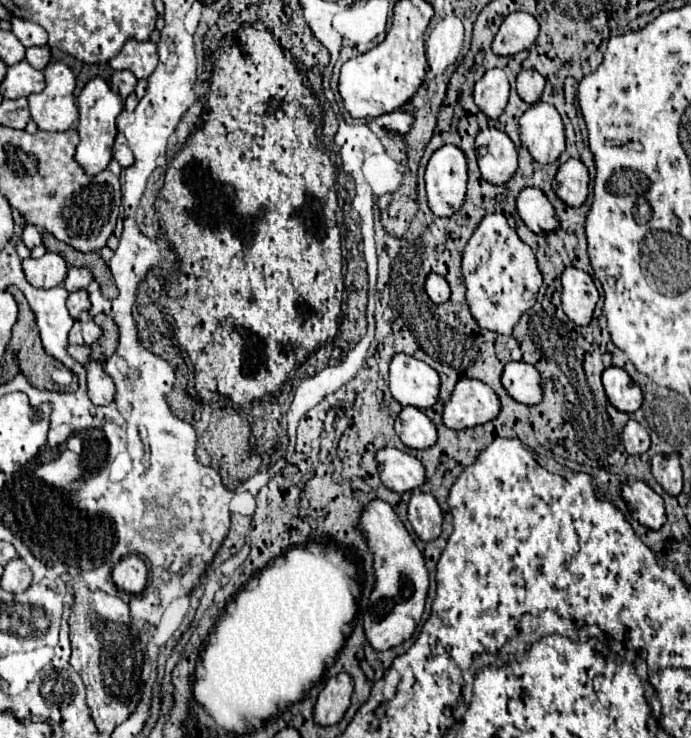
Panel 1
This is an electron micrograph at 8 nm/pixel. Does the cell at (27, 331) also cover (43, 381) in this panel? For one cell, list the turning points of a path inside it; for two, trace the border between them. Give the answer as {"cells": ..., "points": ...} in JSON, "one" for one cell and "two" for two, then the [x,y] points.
{"cells":"one","points":[[32,355]]}

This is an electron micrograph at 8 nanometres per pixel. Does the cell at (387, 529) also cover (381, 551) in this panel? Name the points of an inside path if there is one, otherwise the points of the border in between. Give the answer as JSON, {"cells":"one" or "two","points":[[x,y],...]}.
{"cells":"one","points":[[380,544]]}

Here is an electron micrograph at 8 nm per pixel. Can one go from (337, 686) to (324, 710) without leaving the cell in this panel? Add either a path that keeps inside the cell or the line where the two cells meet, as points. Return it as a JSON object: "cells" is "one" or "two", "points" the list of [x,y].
{"cells":"one","points":[[329,696]]}

